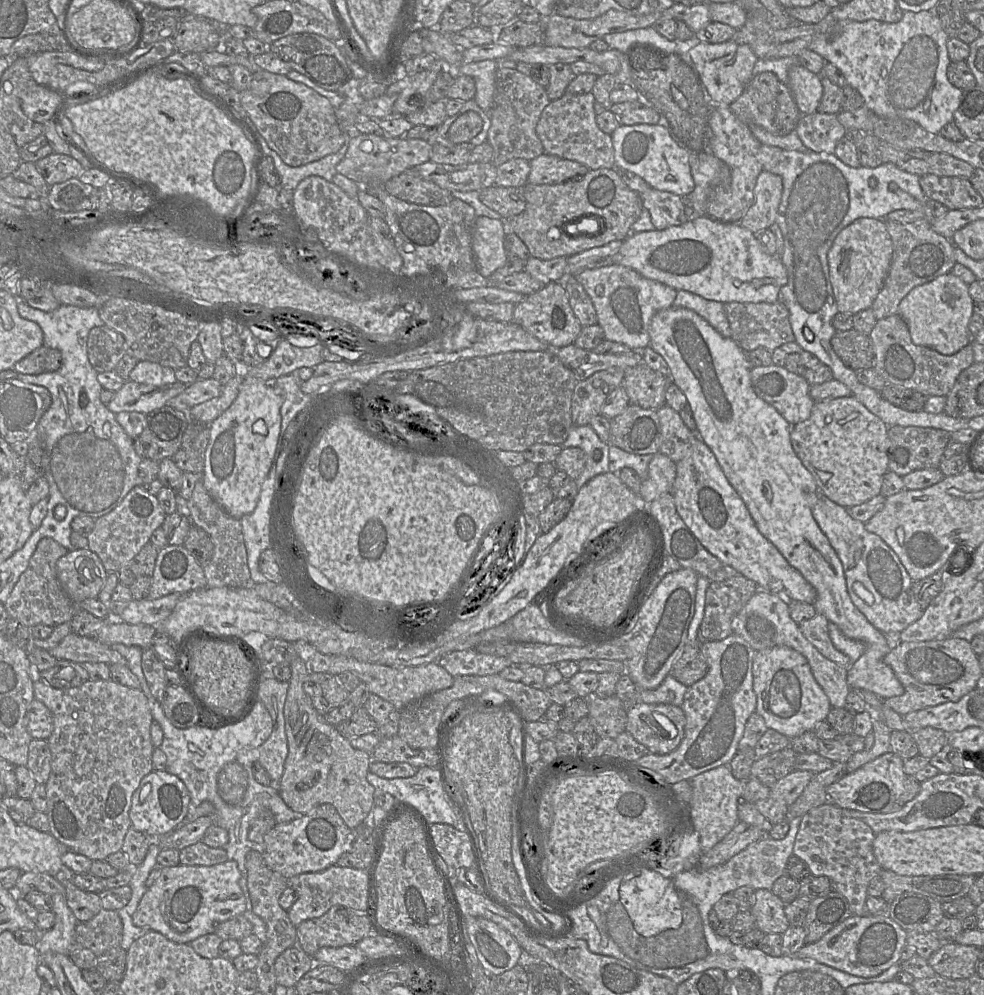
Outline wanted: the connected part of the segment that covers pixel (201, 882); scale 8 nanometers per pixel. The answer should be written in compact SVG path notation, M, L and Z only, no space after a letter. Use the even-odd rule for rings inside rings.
M232 860L212 866L163 867L132 915L133 924L149 927L169 940L183 944L214 933L218 924L246 911L247 901L239 886L240 876L237 863Z

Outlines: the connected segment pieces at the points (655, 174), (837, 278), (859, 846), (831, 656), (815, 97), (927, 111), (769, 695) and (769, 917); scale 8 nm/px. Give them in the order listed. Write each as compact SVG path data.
M663 124L620 125L612 133L615 166L640 176L650 187L681 197L690 194L695 183L690 166L690 152L686 150Z
M859 218L836 236L827 258L838 312L854 315L872 307L888 275L892 257L893 244L884 219Z
M828 800L801 817L793 854L808 865L810 874L831 880L832 889L846 898L852 915L864 916L868 885L882 869L873 853L875 835L867 824L843 815L842 808Z
M817 613L813 618L799 624L804 637L827 659L848 668L850 659L833 645L829 630L829 620Z
M795 64L788 70L788 88L802 115L818 112L823 88L817 74Z
M935 10L911 12L905 11L900 21L895 23L882 22L875 19L866 21L838 21L835 22L835 29L831 35L820 34L810 43L808 49L820 55L826 62L833 64L843 74L847 85L857 90L864 99L864 105L873 111L878 117L884 120L911 120L919 124L928 132L938 134L941 128L951 122L954 112L961 102L962 90L950 83L947 77L947 68L951 63L947 51L949 36L942 29L938 14Z
M776 646L773 648L757 651L752 664L753 690L756 695L755 712L765 721L768 729L793 739L806 731L814 731L814 728L826 720L832 708L828 696L815 680L807 659L798 651L787 646Z
M755 890L750 909L755 918L755 926L765 934L783 934L790 927L784 911L785 905L771 890Z

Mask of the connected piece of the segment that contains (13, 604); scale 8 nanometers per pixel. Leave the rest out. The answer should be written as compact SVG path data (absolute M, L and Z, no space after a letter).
M42 538L38 542L28 567L20 575L9 597L4 602L9 617L18 620L28 628L39 624L54 628L71 621L75 612L75 603L62 590L56 576L57 561L67 552L65 547L51 538Z

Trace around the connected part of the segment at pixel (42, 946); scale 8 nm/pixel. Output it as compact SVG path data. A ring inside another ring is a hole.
M54 894L50 897L51 900L51 911L53 912L55 916L55 922L54 925L52 926L51 929L45 932L40 932L38 941L35 945L36 949L38 950L38 953L40 955L40 962L41 962L41 957L48 953L48 952L56 952L60 954L64 954L69 956L70 951L72 950L72 946L75 943L75 929L78 924L77 919L73 915L72 911L69 909L67 903L66 903L66 898L64 895L60 894Z

